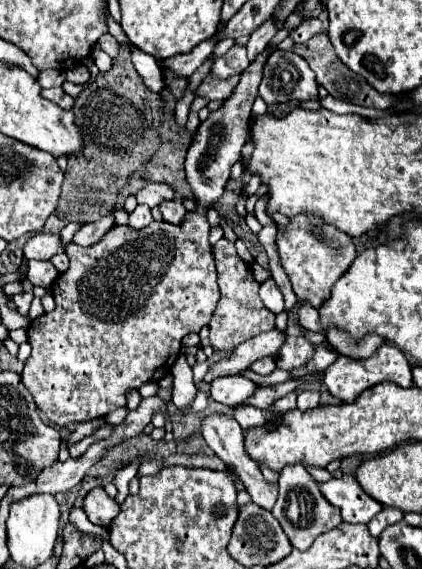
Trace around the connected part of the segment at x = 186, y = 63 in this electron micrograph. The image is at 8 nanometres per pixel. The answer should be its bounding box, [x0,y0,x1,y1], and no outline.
[165,23,225,77]

